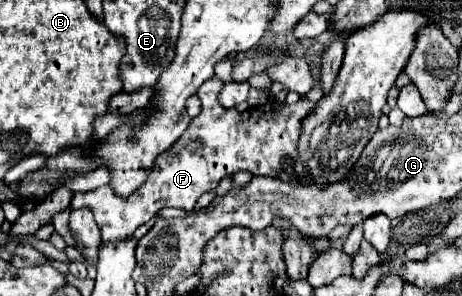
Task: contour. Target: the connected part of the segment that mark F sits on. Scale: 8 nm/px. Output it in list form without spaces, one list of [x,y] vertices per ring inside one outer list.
[[[212,77],[198,89],[196,95],[202,101],[202,113],[192,119],[190,127],[170,149],[156,157],[148,181],[128,199],[116,195],[108,185],[74,195],[70,207],[88,207],[94,213],[104,243],[116,243],[124,237],[132,237],[140,225],[150,221],[154,213],[164,207],[192,211],[200,195],[214,191],[224,177],[232,177],[236,171],[278,177],[284,171],[286,159],[292,159],[296,177],[310,177],[308,165],[300,159],[298,141],[302,137],[302,121],[316,109],[316,103],[306,99],[300,99],[294,105],[268,101],[260,107],[250,107],[240,113],[236,109],[220,107],[216,101],[220,83],[222,81],[218,77]]]

